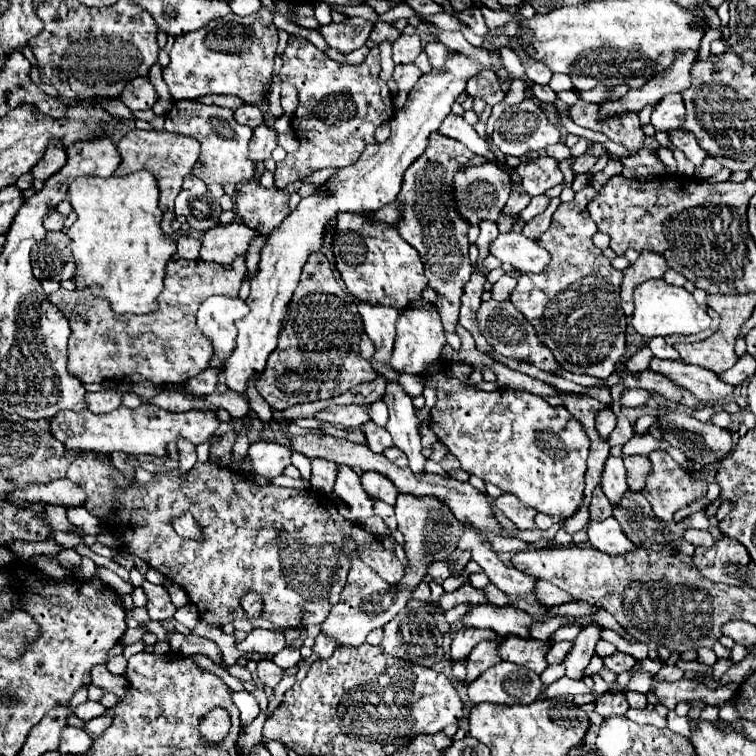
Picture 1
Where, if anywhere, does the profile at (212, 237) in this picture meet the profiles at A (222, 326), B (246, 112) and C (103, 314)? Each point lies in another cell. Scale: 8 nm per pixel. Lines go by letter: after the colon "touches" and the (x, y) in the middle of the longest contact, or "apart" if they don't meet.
A: apart
B: apart
C: touches (212, 262)

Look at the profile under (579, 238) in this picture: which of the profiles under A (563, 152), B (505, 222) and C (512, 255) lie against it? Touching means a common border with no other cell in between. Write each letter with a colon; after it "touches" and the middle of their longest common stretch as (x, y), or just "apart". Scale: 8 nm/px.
A: apart
B: apart
C: touches (546, 265)

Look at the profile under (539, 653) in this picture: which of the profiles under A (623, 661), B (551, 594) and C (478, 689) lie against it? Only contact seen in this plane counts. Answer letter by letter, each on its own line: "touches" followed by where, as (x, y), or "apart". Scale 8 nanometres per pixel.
A: apart
B: apart
C: touches (521, 665)

